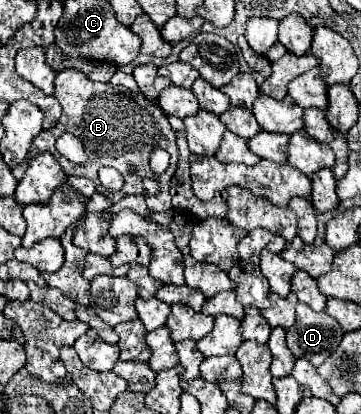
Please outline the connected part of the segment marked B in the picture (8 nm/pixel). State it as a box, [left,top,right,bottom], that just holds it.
[26,69,178,211]

